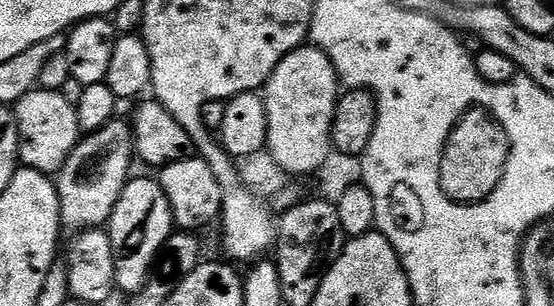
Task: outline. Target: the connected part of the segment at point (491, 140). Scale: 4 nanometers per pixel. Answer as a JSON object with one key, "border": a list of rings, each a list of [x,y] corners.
{"border":[[[471,102],[457,119],[439,158],[438,185],[447,202],[469,202],[469,198],[491,196],[493,188],[505,183],[507,158],[509,158],[508,129],[501,117],[487,111],[483,104]]]}

